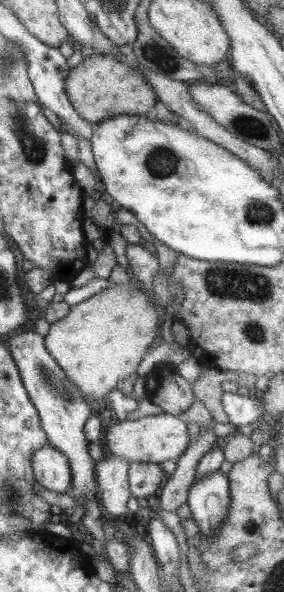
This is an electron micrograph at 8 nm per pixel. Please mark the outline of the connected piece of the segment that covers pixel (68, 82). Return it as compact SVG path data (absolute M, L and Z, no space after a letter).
M109 55L82 57L82 62L70 68L64 78L64 91L76 115L91 125L121 114L145 115L157 102L153 89L140 72Z

